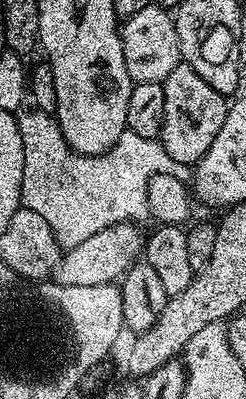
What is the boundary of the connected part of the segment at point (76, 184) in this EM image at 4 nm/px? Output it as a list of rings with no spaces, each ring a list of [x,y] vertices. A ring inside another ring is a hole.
[[[40,108],[32,109],[16,115],[25,149],[21,201],[24,209],[39,212],[39,216],[51,224],[53,235],[62,247],[78,245],[95,232],[126,220],[135,220],[131,218],[137,218],[141,213],[144,215],[149,204],[147,188],[152,175],[174,174],[182,180],[190,177],[190,167],[181,162],[173,161],[169,166],[161,166],[161,158],[169,158],[161,146],[158,150],[149,150],[149,154],[141,154],[149,173],[141,174],[141,178],[137,178],[141,158],[133,162],[133,150],[121,150],[118,143],[103,154],[79,154],[61,134],[61,127],[52,113]]]

